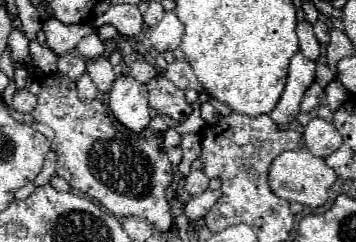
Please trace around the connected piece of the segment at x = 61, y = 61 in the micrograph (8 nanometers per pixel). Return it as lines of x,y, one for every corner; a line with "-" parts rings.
72,52
58,56
57,67
59,74
68,76
68,78
72,78
72,80
78,80
78,78
84,74
84,70
86,70
84,58
78,56
78,54
72,54

